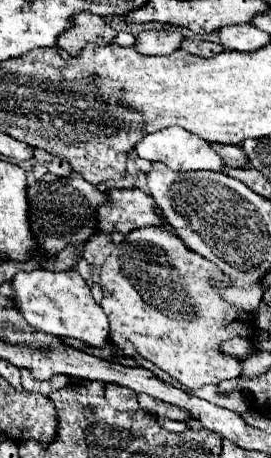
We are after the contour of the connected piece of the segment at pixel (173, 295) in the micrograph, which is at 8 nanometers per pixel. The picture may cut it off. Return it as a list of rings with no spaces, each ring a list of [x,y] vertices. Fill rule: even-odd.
[[[164,227],[130,231],[104,261],[98,281],[104,293],[100,305],[110,319],[112,345],[128,357],[142,355],[186,389],[238,377],[240,361],[222,355],[218,347],[230,335],[250,335],[252,319],[228,305],[210,285],[210,279],[230,285],[230,279],[220,275],[214,263],[186,249]]]

